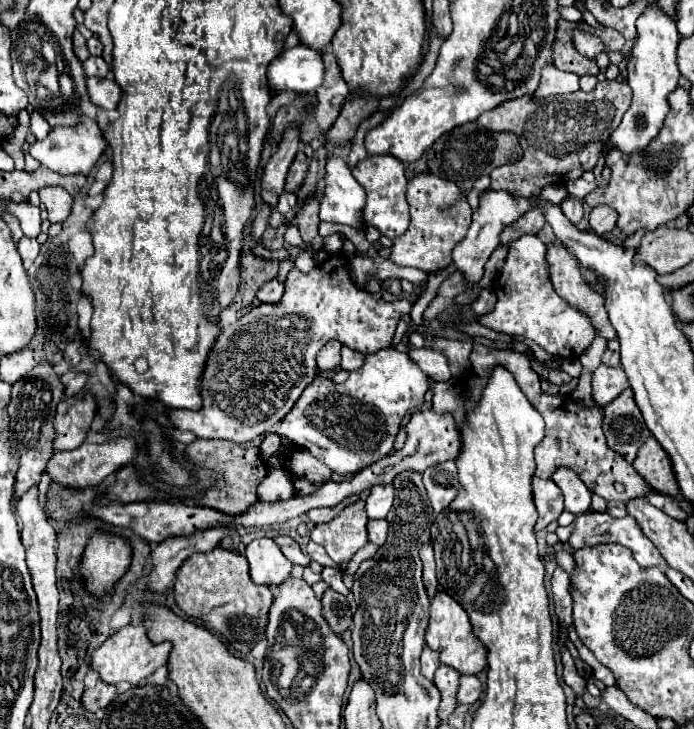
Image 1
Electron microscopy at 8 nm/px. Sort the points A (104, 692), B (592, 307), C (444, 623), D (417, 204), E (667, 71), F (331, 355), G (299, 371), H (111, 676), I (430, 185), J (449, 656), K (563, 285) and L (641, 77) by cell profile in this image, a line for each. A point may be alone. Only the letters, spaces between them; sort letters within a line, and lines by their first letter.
A
B K
C J
D I
E L
F
G
H

